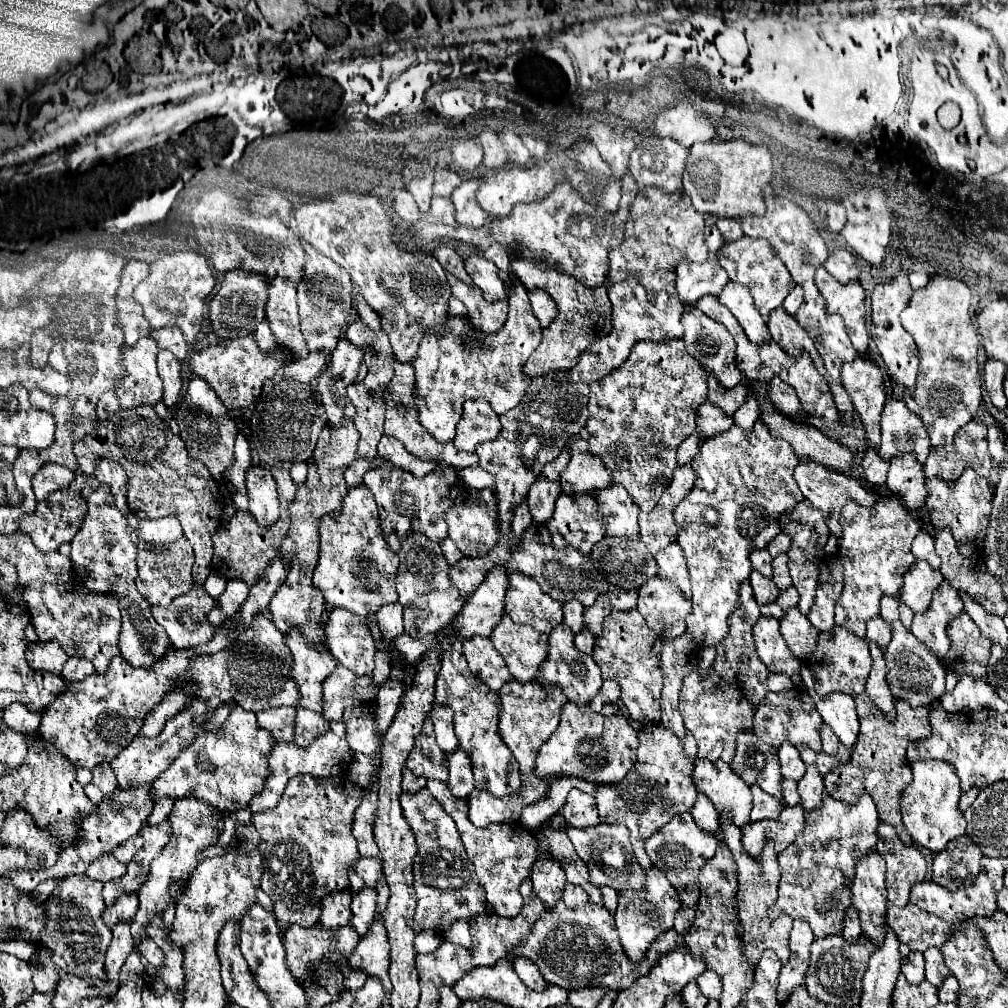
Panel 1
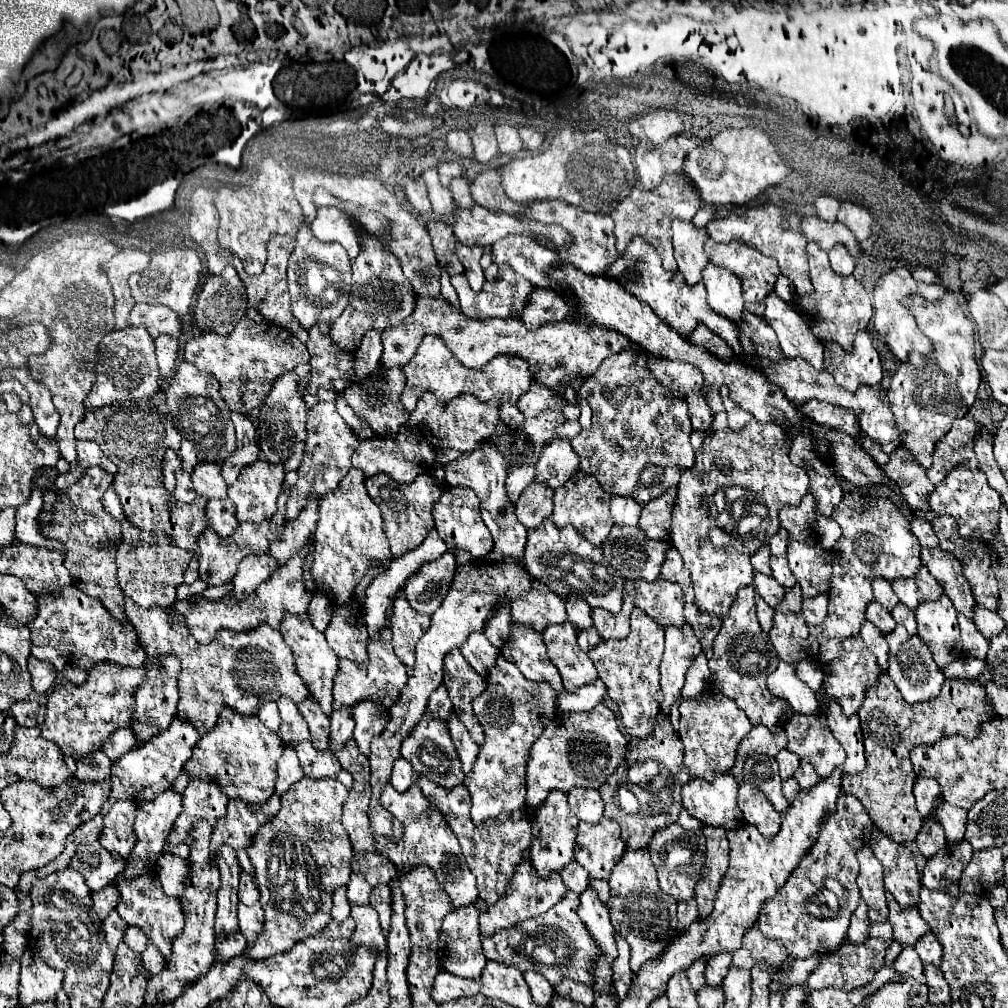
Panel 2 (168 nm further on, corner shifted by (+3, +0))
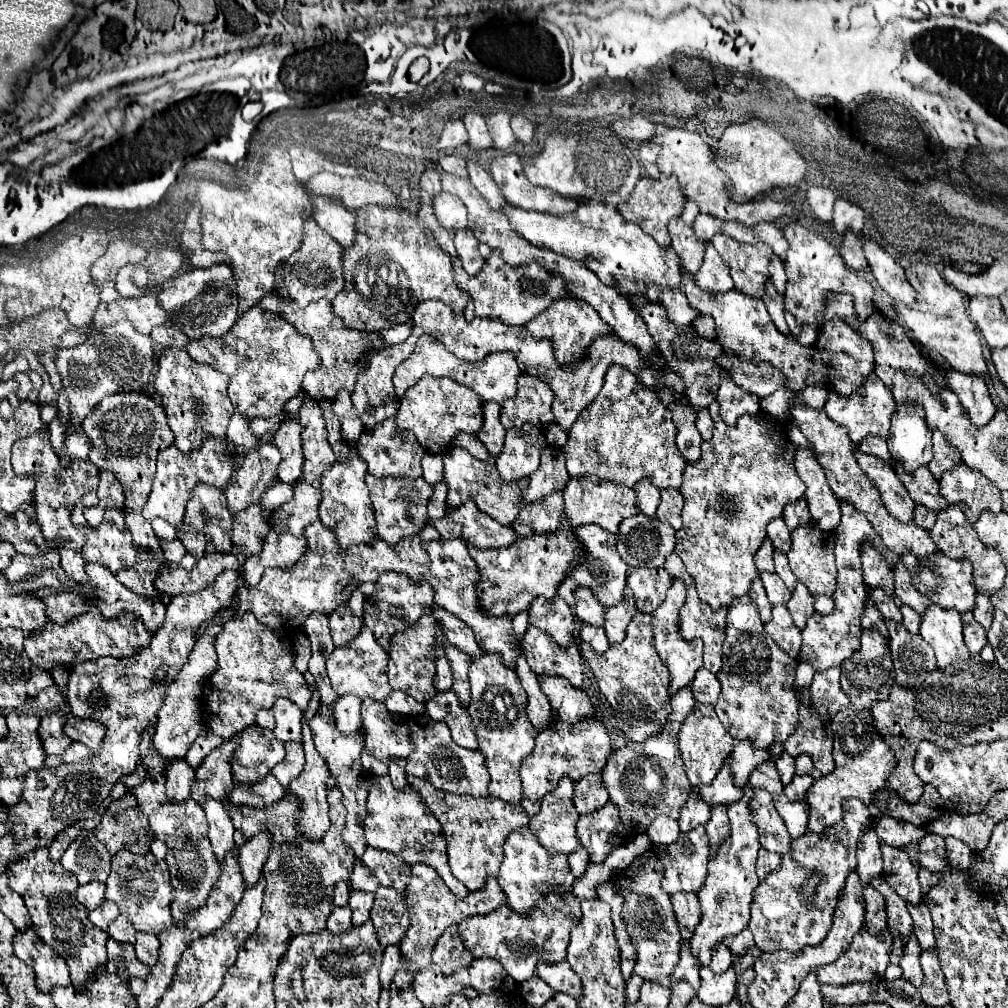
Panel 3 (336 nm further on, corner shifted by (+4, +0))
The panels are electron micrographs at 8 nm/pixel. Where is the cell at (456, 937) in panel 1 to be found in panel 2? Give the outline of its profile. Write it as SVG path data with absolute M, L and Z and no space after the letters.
M469 904L463 908L457 908L453 912L449 912L443 920L443 928L441 928L441 942L439 942L439 962L441 966L457 976L463 978L481 978L481 972L485 968L487 958L481 952L481 940L479 940L479 910Z

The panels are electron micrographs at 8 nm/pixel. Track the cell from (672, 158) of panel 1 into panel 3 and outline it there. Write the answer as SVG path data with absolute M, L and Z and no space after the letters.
M654 142L640 144L640 164L644 166L644 170L646 170L646 174L650 178L658 178L660 176L660 170L656 166L658 152L660 152L660 144L654 144Z

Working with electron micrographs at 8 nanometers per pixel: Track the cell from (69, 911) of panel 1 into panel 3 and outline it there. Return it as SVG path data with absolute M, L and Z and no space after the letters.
M36 848L32 854L12 864L8 872L10 888L24 898L26 908L32 916L32 930L36 930L36 934L44 942L48 942L48 946L52 946L52 950L56 950L60 958L68 962L72 986L76 986L76 990L84 990L84 986L88 986L88 978L96 974L96 966L104 966L104 958L108 958L108 934L92 926L92 922L88 922L90 912L84 910L80 902L76 902L76 876L68 874L68 870L60 866L60 862L50 862L46 848Z

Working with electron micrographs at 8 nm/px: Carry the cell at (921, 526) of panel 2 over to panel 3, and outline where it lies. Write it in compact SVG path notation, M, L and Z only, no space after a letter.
M916 506L916 508L914 508L914 524L916 524L918 528L932 530L934 518L936 518L936 512L932 512L932 510L924 508L924 506Z

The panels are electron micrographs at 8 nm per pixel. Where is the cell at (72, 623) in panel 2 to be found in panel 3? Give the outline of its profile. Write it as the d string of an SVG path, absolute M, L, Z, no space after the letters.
M88 602L90 610L86 614L80 614L72 618L72 622L56 624L48 622L40 634L32 634L24 640L24 652L32 660L34 666L40 666L44 670L52 670L54 664L62 664L66 668L72 668L80 662L100 658L100 656L114 656L114 658L128 658L136 654L136 650L142 650L148 646L152 634L144 630L144 624L140 618L130 618L126 614L120 614L116 618L104 618L100 610L96 610L96 602Z

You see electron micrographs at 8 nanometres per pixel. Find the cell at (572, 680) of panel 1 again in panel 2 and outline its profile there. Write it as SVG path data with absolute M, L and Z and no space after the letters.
M571 622L553 624L541 632L547 656L559 670L563 686L573 692L593 680L597 680L597 670L589 656L577 644L577 630Z

